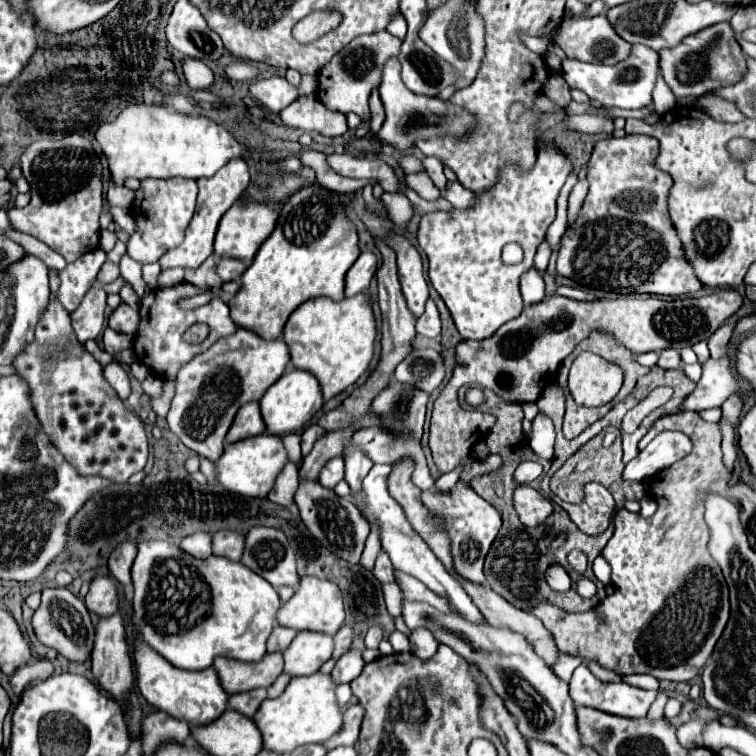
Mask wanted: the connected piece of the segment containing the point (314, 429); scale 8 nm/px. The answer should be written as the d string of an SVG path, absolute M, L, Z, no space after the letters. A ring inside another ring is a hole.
M309 425L309 427L303 431L303 441L301 441L301 453L303 453L303 457L309 455L309 451L311 451L311 447L315 445L317 437L319 437L319 435L325 435L325 433L327 433L327 431L325 431L323 427L319 427L319 425Z

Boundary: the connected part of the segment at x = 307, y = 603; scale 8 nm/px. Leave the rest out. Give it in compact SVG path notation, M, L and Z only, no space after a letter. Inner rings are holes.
M309 575L301 579L295 595L287 603L283 603L281 609L277 611L277 623L283 627L291 627L295 631L317 631L335 635L343 625L343 621L345 621L345 609L339 587L327 579L317 579Z

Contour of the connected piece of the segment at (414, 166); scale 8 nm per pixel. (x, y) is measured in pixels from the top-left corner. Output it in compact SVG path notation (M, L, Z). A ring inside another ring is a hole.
M403 157L401 159L401 169L403 169L403 173L419 173L419 171L425 171L423 163L419 163L417 157Z

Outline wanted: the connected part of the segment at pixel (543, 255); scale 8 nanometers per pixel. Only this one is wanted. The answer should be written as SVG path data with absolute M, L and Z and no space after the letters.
M545 239L545 241L539 245L539 249L537 249L537 255L535 255L535 269L543 273L543 271L547 269L549 257L551 257L551 247L549 247L549 243L547 243L547 239Z

